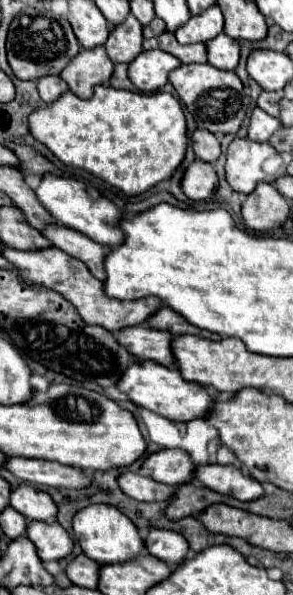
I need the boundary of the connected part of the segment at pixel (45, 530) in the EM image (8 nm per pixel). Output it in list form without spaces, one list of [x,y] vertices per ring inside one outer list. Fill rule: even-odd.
[[[30,522],[28,538],[36,544],[40,560],[62,560],[72,554],[74,542],[58,522]]]

